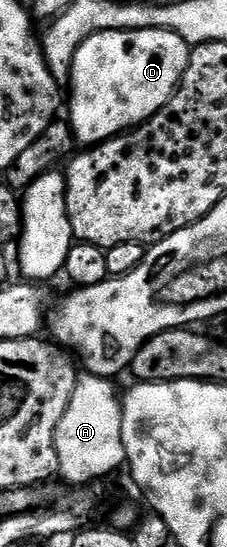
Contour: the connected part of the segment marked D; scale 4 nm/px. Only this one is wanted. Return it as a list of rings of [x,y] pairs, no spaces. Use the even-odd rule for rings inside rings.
[[[161,28],[99,32],[72,59],[72,135],[80,146],[95,146],[146,123],[176,93],[188,68],[190,46]]]

